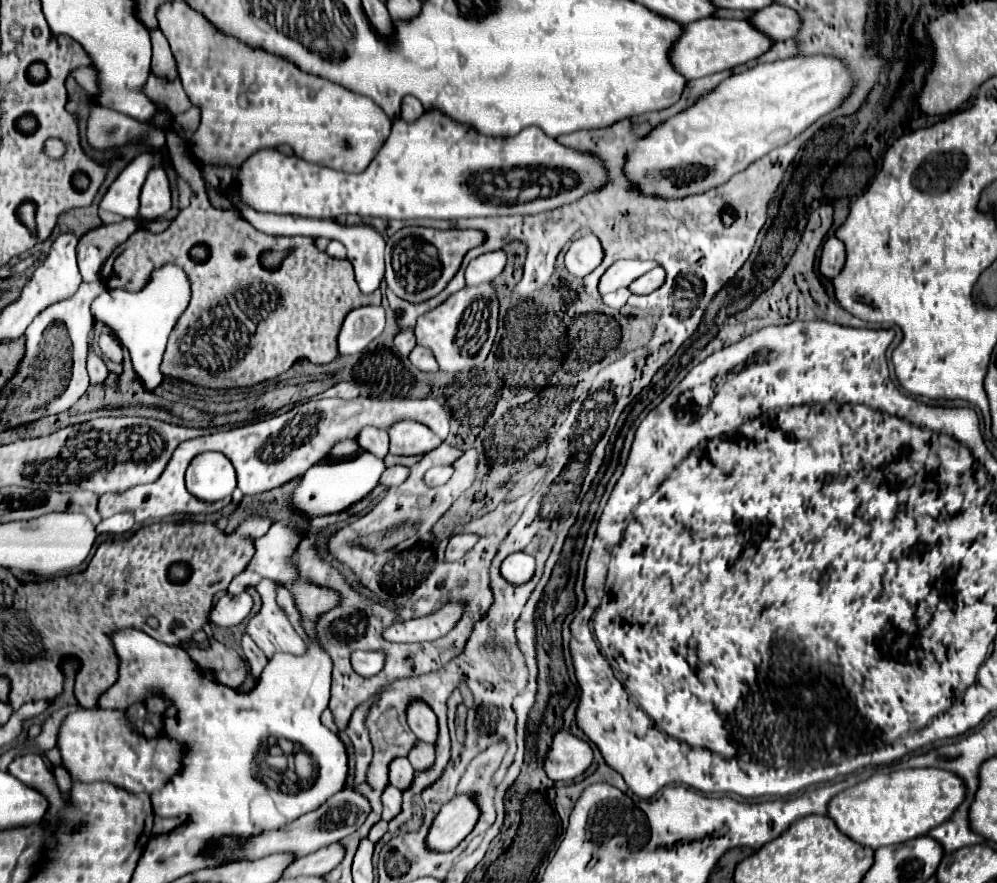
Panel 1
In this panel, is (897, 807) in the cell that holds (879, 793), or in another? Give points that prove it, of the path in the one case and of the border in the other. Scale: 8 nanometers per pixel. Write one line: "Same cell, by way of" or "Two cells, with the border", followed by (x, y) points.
Same cell, by way of (899, 803)

